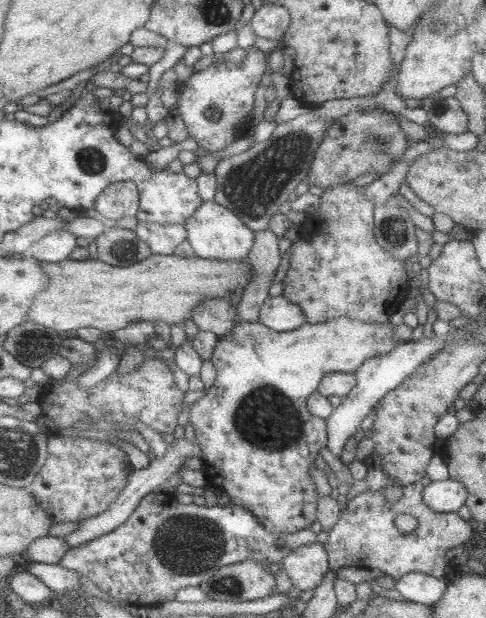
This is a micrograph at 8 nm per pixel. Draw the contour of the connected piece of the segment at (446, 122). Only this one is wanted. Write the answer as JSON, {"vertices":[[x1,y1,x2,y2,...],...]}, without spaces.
{"vertices":[[434,92,426,98,420,98,416,105,426,110,428,124,437,132,460,134,469,131,468,115,454,96,444,98,440,92]]}

